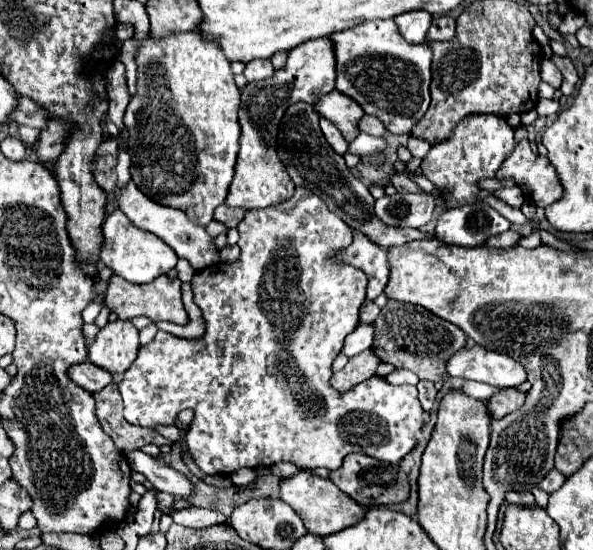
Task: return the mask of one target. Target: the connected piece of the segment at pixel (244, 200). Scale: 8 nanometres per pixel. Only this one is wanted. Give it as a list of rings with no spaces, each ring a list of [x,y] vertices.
[[[314,39],[298,45],[296,49],[288,51],[288,61],[282,69],[278,69],[272,77],[264,81],[252,81],[244,89],[240,89],[240,107],[238,107],[238,121],[240,121],[240,151],[238,161],[234,167],[234,179],[226,197],[230,207],[242,209],[262,209],[276,203],[286,201],[294,195],[294,183],[290,181],[286,167],[278,161],[276,153],[276,135],[278,135],[278,121],[288,105],[306,101],[314,105],[322,95],[334,91],[334,77],[336,77],[336,61],[334,61],[334,47],[328,39]]]

